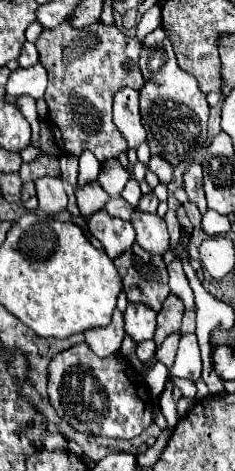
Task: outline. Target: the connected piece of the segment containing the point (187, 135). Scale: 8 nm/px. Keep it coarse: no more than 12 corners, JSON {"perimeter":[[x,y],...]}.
{"perimeter":[[162,28],[144,38],[140,114],[150,152],[192,162],[206,94]]}

